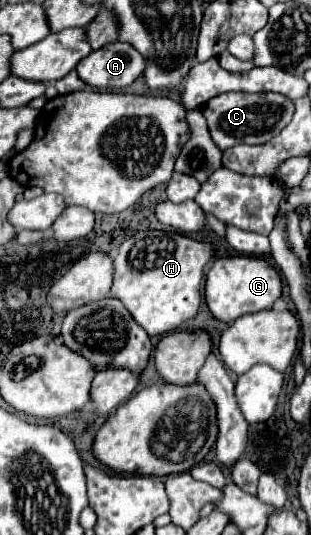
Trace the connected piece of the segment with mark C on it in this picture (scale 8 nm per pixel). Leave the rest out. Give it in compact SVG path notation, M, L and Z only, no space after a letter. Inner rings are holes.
M219 94L213 100L205 102L201 108L207 118L209 132L213 142L227 150L235 144L265 144L273 136L277 136L293 118L295 106L291 98L283 98L283 94Z

